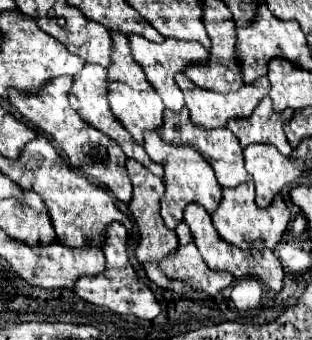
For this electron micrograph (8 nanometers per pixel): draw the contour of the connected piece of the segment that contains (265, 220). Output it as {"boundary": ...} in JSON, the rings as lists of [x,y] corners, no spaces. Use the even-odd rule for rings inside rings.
{"boundary":[[[248,181],[238,187],[222,187],[222,201],[212,213],[212,221],[220,237],[224,241],[238,245],[244,251],[250,249],[274,249],[274,245],[280,241],[284,235],[288,221],[290,221],[290,211],[282,199],[282,195],[276,195],[274,201],[268,207],[258,207],[254,203],[254,183]]]}

